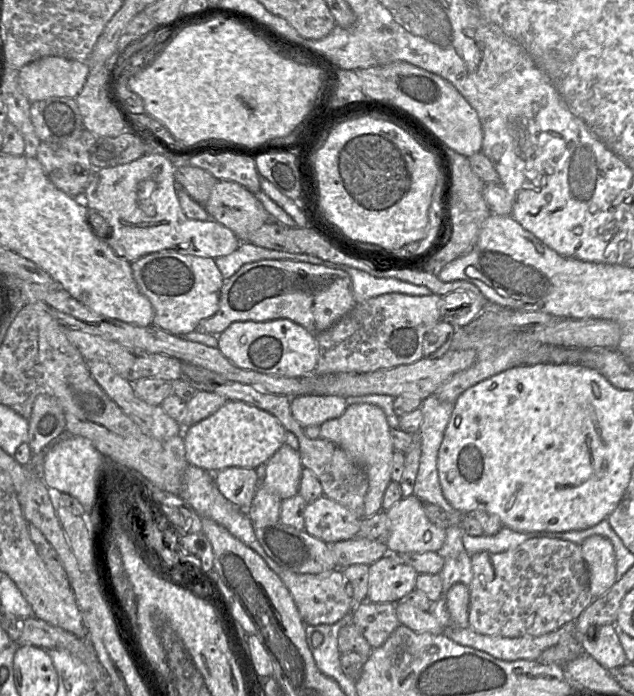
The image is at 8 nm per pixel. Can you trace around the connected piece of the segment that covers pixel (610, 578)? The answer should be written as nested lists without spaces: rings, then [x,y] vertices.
[[[592,535],[582,542],[580,548],[589,571],[590,592],[594,598],[598,598],[607,592],[617,581],[616,557],[613,545],[604,536]]]

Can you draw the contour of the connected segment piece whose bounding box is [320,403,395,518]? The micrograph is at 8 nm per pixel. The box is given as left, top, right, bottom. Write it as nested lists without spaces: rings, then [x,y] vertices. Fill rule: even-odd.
[[[369,403],[351,404],[340,417],[327,420],[320,425],[320,438],[342,448],[366,473],[369,490],[365,498],[365,517],[370,518],[383,510],[384,494],[392,482],[392,462],[395,452],[391,427],[383,409]]]

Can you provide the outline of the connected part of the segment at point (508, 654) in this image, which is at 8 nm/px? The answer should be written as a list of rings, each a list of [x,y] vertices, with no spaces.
[[[575,621],[568,622],[555,631],[541,636],[508,638],[477,633],[471,627],[456,628],[453,625],[444,633],[456,643],[469,646],[505,661],[520,659],[537,661],[548,648],[556,645],[562,638],[574,638]]]

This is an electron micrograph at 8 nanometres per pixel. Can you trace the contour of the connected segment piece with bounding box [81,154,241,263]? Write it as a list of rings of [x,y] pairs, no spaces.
[[[145,154],[128,164],[94,169],[81,200],[108,220],[111,227],[108,245],[117,256],[132,263],[151,253],[175,250],[180,254],[215,259],[238,248],[241,241],[217,221],[186,217],[177,198],[174,174],[174,164],[160,154]]]

